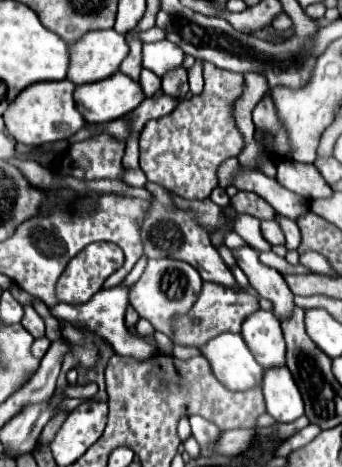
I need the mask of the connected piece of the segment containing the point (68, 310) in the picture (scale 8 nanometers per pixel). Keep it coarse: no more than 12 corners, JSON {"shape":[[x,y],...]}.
{"shape":[[130,285],[98,291],[86,305],[58,303],[50,315],[86,321],[118,355],[155,354],[124,323]]}

